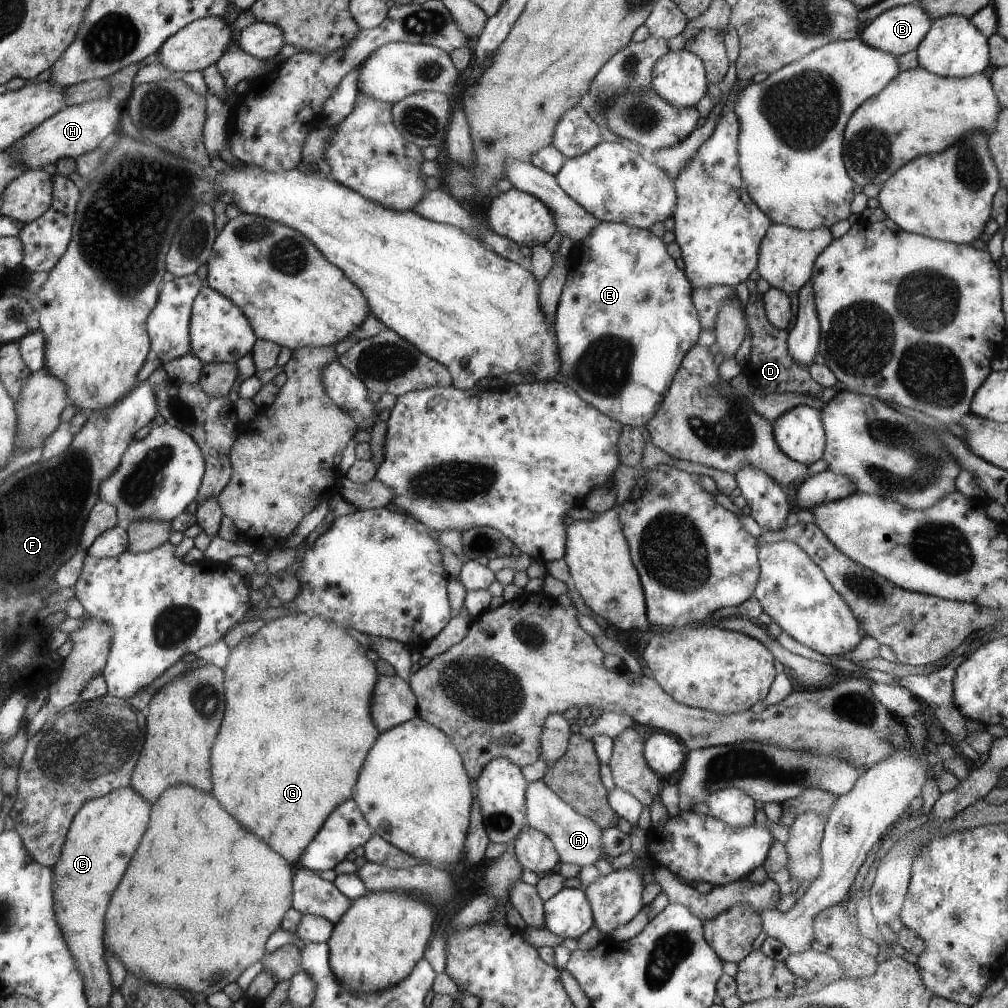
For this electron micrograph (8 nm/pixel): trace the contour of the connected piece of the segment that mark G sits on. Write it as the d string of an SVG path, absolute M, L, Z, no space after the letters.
M308 613L287 614L275 618L250 636L241 639L230 650L223 670L224 691L229 710L225 710L225 722L221 722L221 734L217 734L217 746L213 746L213 798L217 798L221 806L225 806L225 812L233 814L233 818L237 818L237 822L241 822L247 830L251 830L269 846L273 846L273 850L277 850L285 858L285 862L289 865L297 865L301 854L319 832L328 814L340 805L340 802L352 796L360 766L379 736L370 714L372 690L379 675L374 664L371 664L363 654L361 646L355 644L355 640L347 636L335 622L329 622L319 615L310 616Z

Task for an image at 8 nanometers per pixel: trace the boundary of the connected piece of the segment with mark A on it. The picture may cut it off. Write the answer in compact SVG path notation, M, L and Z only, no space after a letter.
M543 779L529 782L525 798L526 821L531 828L545 834L553 843L560 862L576 864L582 868L593 864L599 858L606 858L600 841L602 829L592 819L585 818L584 815L574 811L568 803L565 803L543 782Z

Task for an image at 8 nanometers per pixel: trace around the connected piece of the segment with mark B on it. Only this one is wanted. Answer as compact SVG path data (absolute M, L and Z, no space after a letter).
M898 5L879 14L863 28L861 40L873 48L898 57L915 50L931 26L919 5Z

